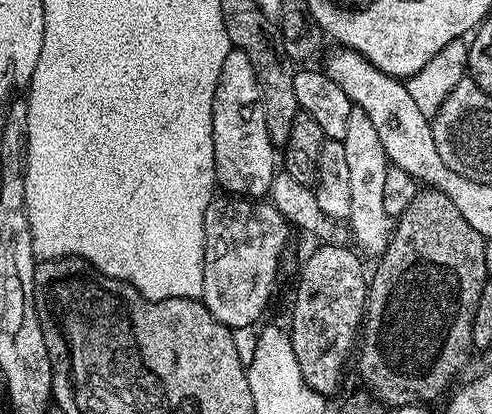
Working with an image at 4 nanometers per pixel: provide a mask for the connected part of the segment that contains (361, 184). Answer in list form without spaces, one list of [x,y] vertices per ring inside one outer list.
[[[355,105],[351,109],[351,118],[347,120],[347,133],[341,144],[343,153],[347,153],[347,166],[351,177],[351,213],[347,226],[353,230],[352,242],[366,256],[369,254],[373,255],[372,257],[380,257],[387,249],[391,234],[391,218],[383,209],[383,184],[391,164],[379,141],[375,125],[371,125],[371,117],[367,117],[361,107]]]

